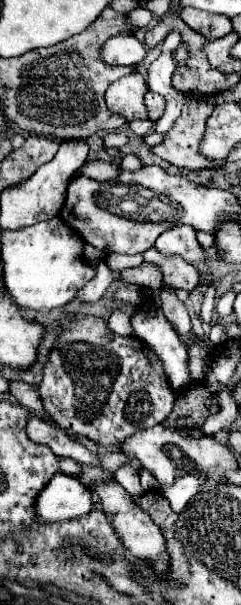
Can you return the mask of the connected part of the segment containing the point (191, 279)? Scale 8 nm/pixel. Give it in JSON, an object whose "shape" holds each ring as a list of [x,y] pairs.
{"shape":[[[149,248],[147,252],[143,252],[143,258],[145,262],[159,266],[159,270],[163,272],[163,280],[173,288],[183,288],[187,292],[197,288],[199,272],[191,268],[191,264],[183,262],[181,256],[163,256],[157,248]]]}

